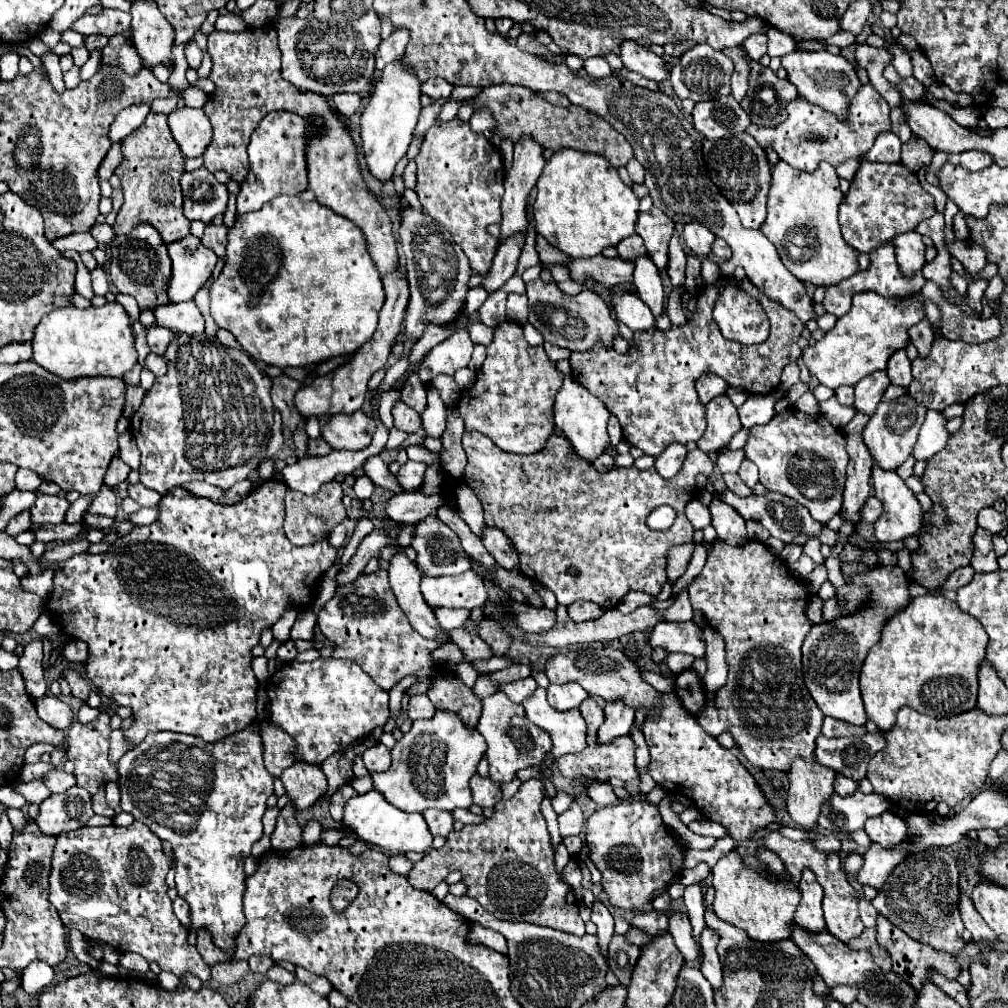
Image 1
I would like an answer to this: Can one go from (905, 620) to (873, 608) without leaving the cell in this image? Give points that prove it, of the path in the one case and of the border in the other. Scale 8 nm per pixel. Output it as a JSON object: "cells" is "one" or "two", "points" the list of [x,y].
{"cells":"two","points":[[860,688],[859,678],[862,665],[870,649],[880,642],[884,625],[896,613],[906,609],[913,598]]}

